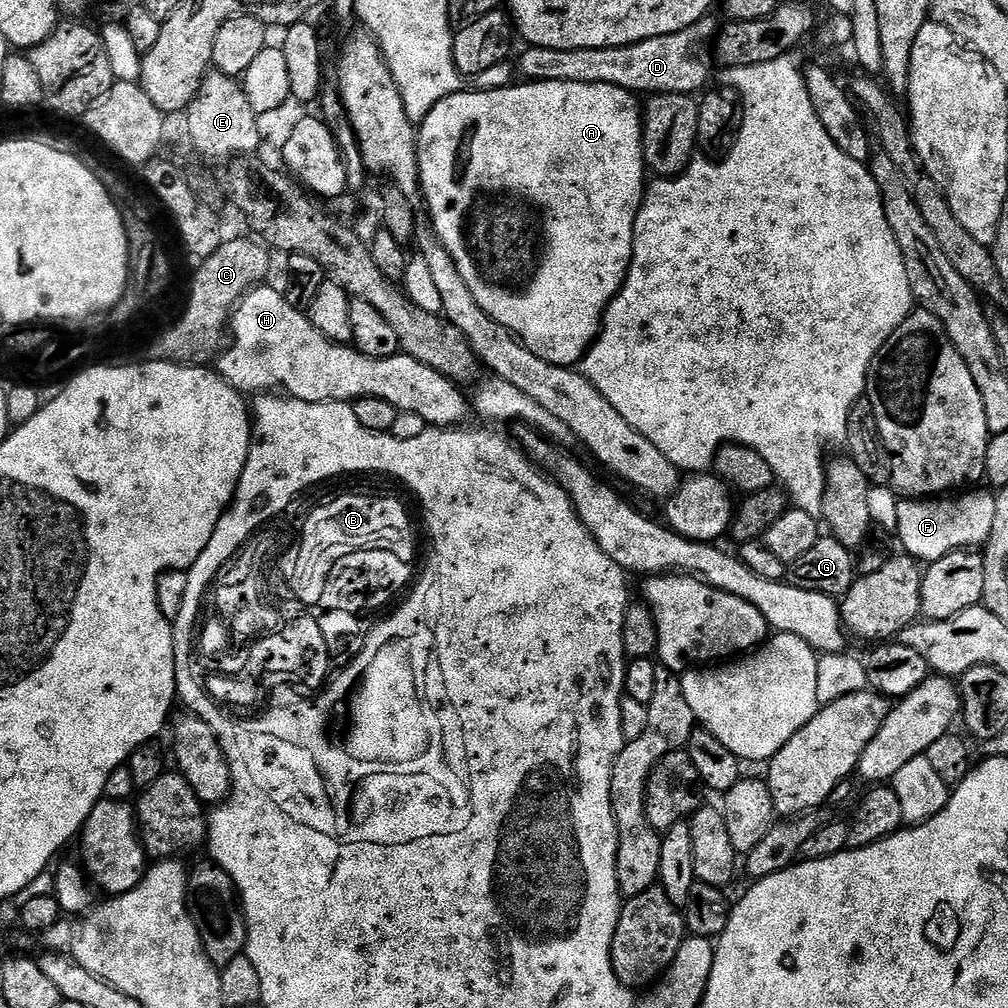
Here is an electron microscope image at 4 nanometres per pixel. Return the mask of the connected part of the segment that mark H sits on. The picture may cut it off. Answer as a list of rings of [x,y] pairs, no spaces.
[[[257,286],[245,294],[230,316],[230,343],[218,357],[218,371],[224,381],[234,386],[241,394],[264,394],[275,384],[281,384],[283,391],[293,400],[305,400],[315,404],[328,404],[332,400],[351,402],[364,396],[382,398],[399,412],[418,414],[425,425],[434,428],[455,428],[463,425],[470,412],[470,400],[463,396],[461,385],[455,380],[447,380],[438,370],[418,362],[414,358],[397,354],[390,358],[375,360],[362,354],[357,348],[346,344],[335,344],[327,340],[307,318],[301,309],[290,306],[279,287]]]

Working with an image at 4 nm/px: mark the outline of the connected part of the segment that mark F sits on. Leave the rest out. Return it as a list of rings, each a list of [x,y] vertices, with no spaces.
[[[964,490],[943,498],[901,499],[895,530],[904,547],[901,549],[917,562],[931,562],[957,550],[976,550],[987,544],[994,530],[996,496],[972,491],[976,490]]]

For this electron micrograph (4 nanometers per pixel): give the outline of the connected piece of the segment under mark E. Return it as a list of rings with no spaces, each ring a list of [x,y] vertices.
[[[212,70],[204,77],[198,94],[192,99],[186,109],[188,116],[188,140],[208,160],[227,162],[237,156],[251,156],[261,151],[262,145],[258,136],[257,115],[250,106],[250,101],[244,93],[244,85],[235,76],[227,76]]]

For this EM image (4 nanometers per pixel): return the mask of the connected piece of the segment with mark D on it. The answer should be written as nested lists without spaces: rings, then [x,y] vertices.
[[[709,14],[702,17],[696,24],[691,24],[686,30],[681,32],[675,32],[674,34],[666,34],[665,36],[659,36],[658,38],[650,38],[649,40],[643,40],[637,44],[623,44],[617,48],[583,48],[582,50],[554,50],[553,48],[534,48],[531,46],[525,47],[524,53],[520,56],[520,68],[518,64],[518,72],[520,72],[525,81],[535,82],[541,80],[542,82],[582,82],[583,84],[609,84],[610,86],[618,86],[619,88],[625,88],[627,92],[633,94],[655,94],[657,92],[686,92],[689,94],[696,94],[701,91],[709,83],[708,80],[708,64],[700,57],[700,47],[703,44],[711,45],[714,37],[718,32],[718,23],[716,24],[715,15]]]

